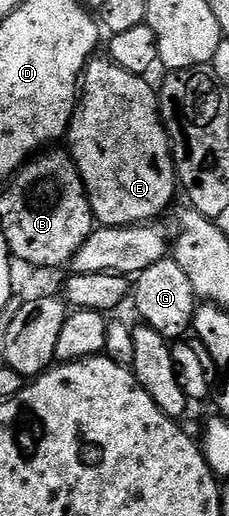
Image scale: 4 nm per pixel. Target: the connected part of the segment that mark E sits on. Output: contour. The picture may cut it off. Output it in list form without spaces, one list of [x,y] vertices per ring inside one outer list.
[[[104,55],[93,56],[84,69],[76,112],[66,134],[66,149],[82,175],[92,216],[101,226],[151,222],[175,199],[176,193],[178,197],[176,165],[172,162],[172,145],[164,130],[164,120],[160,118],[158,93],[144,81],[147,80],[141,74],[122,71]]]

